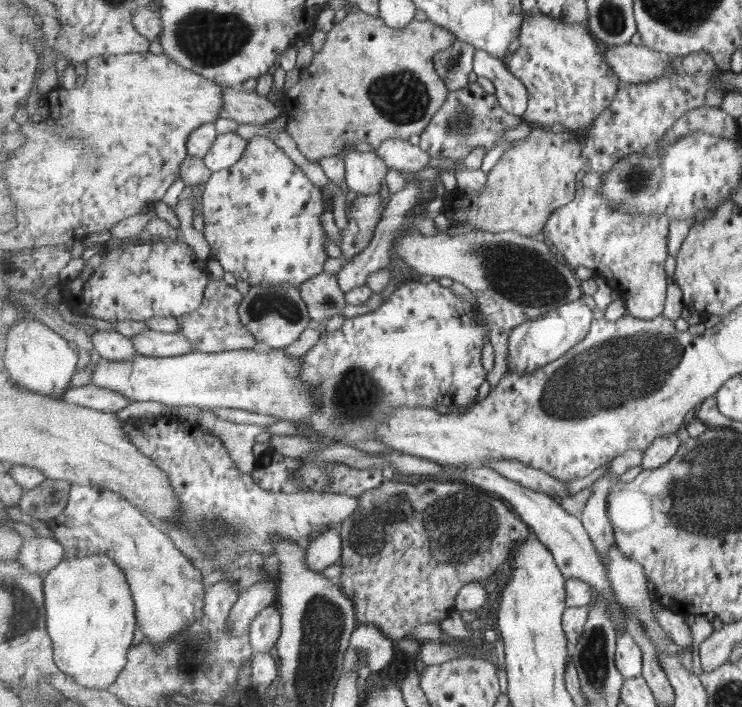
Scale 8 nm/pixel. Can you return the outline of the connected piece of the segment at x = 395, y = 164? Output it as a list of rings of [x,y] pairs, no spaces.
[[[388,139],[376,150],[385,160],[390,170],[397,170],[413,175],[426,171],[431,164],[431,155],[421,145],[403,144],[400,139]]]

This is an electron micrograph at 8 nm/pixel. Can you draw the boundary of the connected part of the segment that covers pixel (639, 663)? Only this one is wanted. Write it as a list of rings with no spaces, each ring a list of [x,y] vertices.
[[[619,629],[616,651],[616,665],[626,678],[639,677],[644,672],[644,655],[639,643],[626,630]]]

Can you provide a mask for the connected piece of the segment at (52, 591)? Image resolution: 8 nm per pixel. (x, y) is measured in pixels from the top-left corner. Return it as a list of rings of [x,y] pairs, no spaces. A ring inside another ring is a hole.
[[[107,556],[69,558],[44,576],[47,630],[53,641],[57,666],[85,688],[109,690],[128,665],[128,654],[137,632],[136,606],[128,579],[117,562]]]

